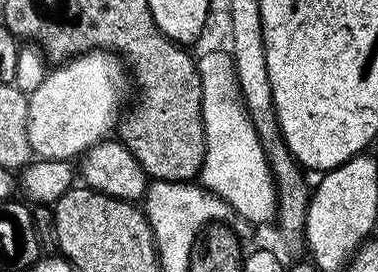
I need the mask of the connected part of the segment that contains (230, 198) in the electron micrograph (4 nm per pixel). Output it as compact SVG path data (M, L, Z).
M230 51L207 52L198 57L203 83L201 118L205 126L205 162L197 180L210 195L218 196L231 207L232 213L244 216L251 224L267 224L273 220L275 179L267 156L259 143L254 126L248 121Z

